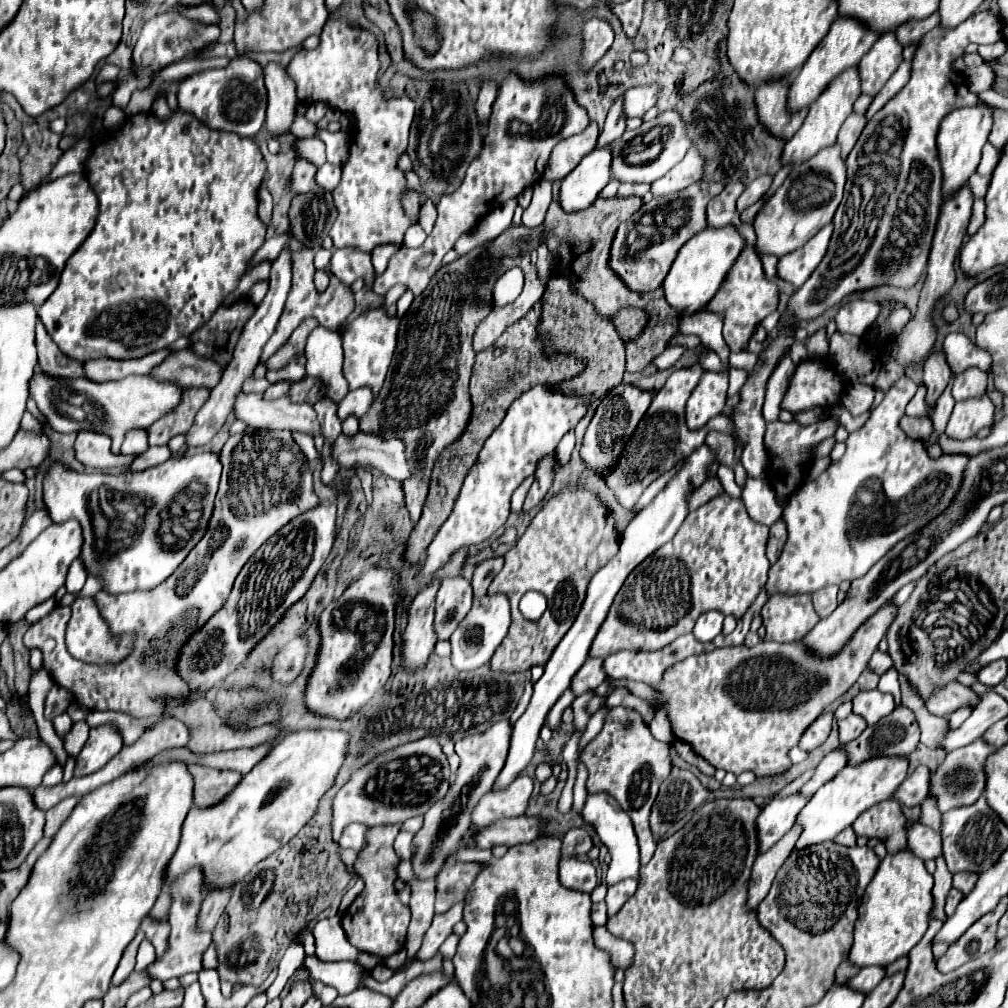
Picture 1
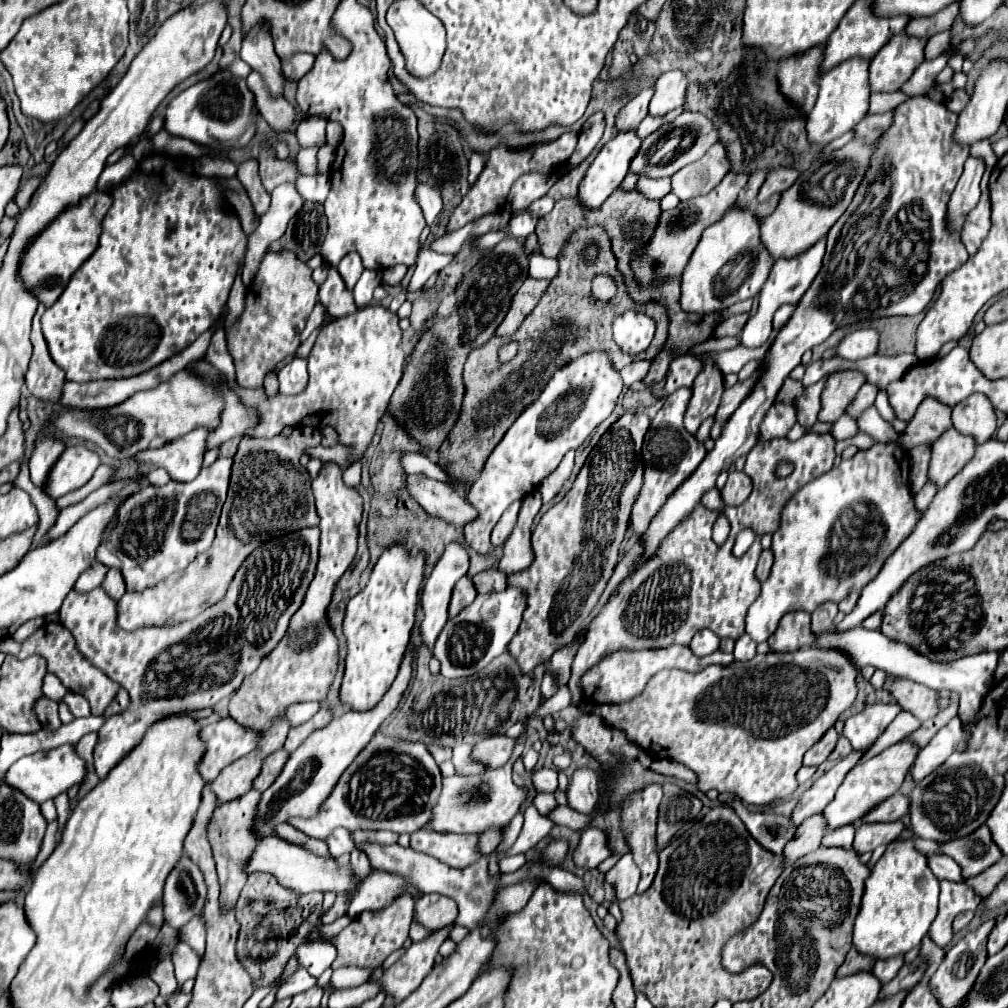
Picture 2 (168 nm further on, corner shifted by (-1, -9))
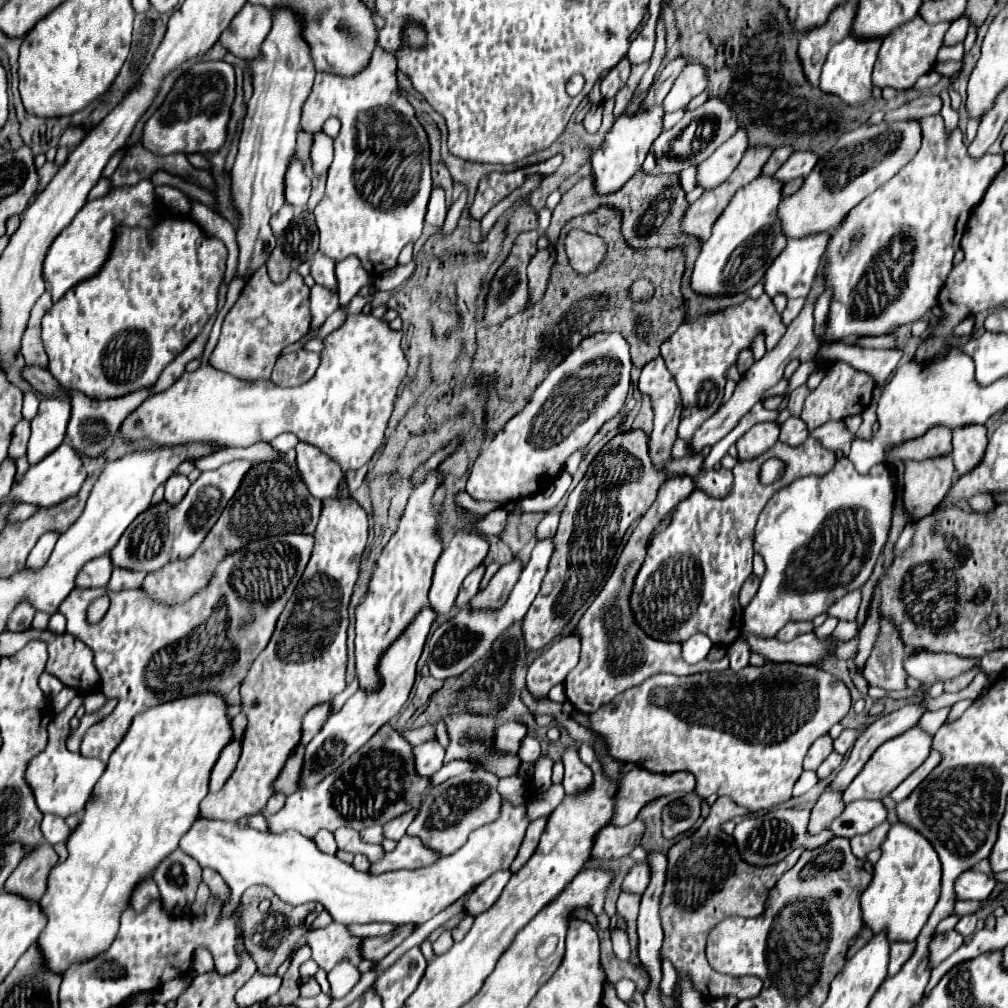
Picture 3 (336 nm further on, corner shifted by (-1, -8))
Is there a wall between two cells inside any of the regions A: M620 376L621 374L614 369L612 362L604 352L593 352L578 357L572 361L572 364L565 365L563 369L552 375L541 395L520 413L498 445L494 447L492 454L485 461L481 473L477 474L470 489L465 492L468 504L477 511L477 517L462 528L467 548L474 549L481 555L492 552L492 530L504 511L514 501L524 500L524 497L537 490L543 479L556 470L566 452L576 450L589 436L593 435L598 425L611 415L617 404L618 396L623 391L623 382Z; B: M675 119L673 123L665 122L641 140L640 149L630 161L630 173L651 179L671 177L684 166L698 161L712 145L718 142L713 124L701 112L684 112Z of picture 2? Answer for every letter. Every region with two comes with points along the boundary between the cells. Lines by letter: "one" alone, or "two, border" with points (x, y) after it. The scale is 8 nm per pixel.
A: one
B: one

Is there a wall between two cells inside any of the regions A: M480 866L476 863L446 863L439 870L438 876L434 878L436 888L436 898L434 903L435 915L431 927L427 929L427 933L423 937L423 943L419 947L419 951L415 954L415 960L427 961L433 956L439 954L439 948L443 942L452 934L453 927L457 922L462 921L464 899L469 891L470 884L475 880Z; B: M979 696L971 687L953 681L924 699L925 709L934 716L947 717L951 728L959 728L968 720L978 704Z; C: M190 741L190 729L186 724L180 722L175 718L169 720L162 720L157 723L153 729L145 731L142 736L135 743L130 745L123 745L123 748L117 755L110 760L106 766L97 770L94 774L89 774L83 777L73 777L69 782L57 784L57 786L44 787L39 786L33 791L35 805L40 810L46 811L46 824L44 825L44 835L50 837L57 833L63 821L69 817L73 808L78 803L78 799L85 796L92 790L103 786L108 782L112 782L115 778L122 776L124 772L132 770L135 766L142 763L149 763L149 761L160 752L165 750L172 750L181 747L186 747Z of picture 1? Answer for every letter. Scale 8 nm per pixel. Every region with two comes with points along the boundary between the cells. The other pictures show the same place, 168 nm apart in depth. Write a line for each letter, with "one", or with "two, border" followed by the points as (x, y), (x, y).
A: two, border (463, 901), (461, 900), (445, 911), (435, 915)
B: two, border (973, 707), (970, 704), (966, 704), (946, 716)
C: two, border (77, 799), (74, 796), (63, 798), (46, 811)

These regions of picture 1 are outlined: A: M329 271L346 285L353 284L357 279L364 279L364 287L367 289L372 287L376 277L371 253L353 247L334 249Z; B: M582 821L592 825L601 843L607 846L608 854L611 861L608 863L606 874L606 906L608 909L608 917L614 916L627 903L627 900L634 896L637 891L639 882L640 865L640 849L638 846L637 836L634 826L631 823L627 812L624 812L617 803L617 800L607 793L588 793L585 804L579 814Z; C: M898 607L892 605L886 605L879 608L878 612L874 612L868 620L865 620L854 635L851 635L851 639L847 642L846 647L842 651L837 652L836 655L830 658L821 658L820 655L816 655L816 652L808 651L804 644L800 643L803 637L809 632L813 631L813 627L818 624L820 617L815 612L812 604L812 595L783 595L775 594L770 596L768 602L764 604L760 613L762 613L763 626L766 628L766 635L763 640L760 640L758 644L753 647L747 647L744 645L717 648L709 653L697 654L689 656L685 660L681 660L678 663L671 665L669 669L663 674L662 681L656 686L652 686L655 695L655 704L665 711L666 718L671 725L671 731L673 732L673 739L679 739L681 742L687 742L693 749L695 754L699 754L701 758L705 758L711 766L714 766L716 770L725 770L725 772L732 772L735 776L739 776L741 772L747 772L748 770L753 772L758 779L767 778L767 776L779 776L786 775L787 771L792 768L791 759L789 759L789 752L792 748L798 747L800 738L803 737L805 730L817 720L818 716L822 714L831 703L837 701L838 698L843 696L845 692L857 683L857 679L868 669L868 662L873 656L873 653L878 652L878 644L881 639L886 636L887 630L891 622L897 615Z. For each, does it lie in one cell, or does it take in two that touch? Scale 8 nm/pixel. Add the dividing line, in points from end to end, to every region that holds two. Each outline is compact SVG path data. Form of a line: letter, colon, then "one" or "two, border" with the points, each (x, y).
A: one
B: two, border (637, 882), (633, 878), (627, 877), (608, 887)
C: two, border (763, 639), (779, 642), (799, 641)

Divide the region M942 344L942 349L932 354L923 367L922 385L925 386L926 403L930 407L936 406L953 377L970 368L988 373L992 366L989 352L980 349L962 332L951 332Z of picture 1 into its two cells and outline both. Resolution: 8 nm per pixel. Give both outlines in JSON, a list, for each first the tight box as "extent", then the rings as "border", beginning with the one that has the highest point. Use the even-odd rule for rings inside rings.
[{"extent":[941,332,992,377],"border":[[[951,332],[942,344],[941,350],[953,377],[970,368],[979,368],[985,373],[991,371],[992,356],[962,332]]]},{"extent":[922,350,953,407],"border":[[[942,350],[932,354],[924,362],[922,375],[922,385],[926,389],[926,403],[930,407],[934,407],[941,393],[953,381],[953,376],[951,375],[949,365],[945,361],[945,355],[943,355]]]}]

